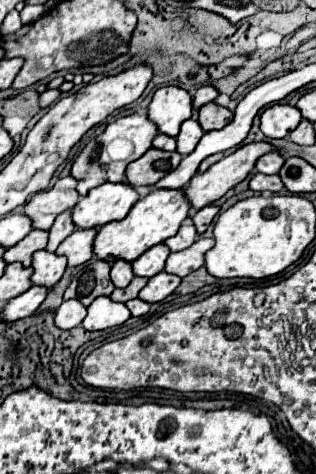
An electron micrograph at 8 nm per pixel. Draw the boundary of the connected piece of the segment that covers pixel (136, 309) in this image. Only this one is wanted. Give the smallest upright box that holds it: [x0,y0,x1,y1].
[125,297,151,317]

